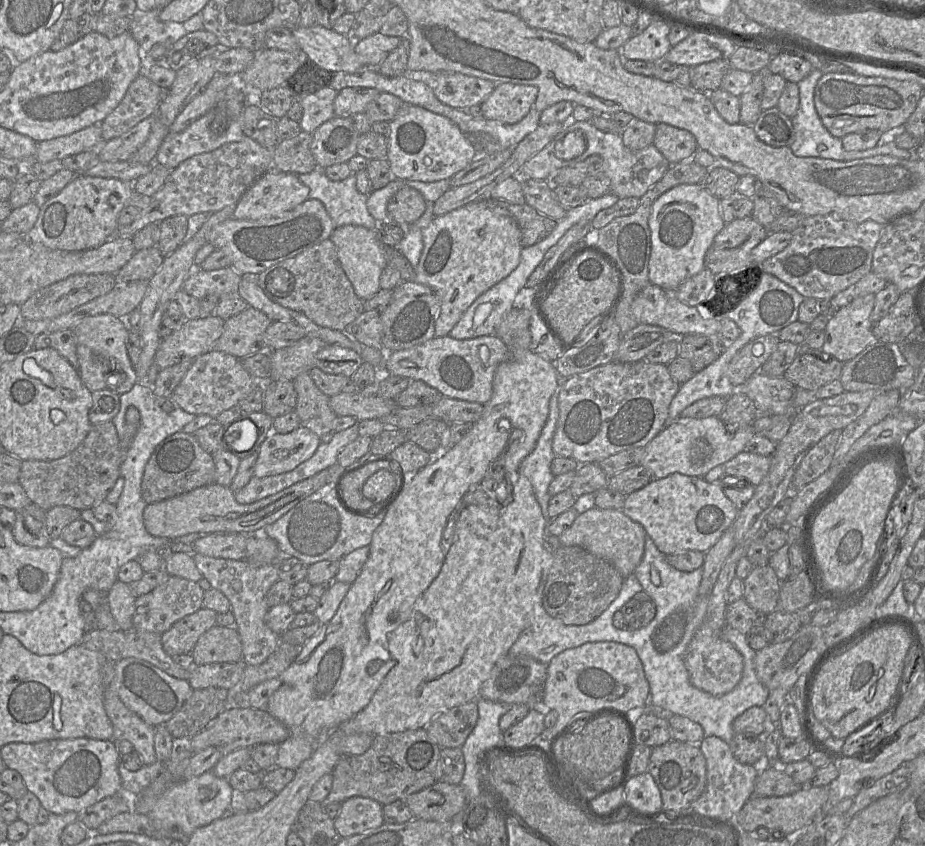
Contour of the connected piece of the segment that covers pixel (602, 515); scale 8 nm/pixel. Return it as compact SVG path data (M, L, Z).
M593 507L579 513L573 524L559 537L561 546L579 546L611 563L623 578L633 575L640 564L645 547L646 531L622 510Z

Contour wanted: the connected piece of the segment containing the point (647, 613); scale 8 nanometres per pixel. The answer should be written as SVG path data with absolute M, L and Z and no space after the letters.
M641 591L614 613L613 625L622 630L636 630L649 624L655 614L654 601Z

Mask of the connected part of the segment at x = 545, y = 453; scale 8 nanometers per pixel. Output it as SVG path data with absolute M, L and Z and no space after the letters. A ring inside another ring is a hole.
M558 393L550 400L550 411L546 424L533 451L522 461L519 473L529 479L535 497L544 516L548 517L548 505L551 498L548 487L554 478L551 463L556 456L553 451L553 439L559 419Z

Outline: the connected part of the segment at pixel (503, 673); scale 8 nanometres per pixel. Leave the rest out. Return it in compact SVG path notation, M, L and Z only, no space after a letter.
M509 656L501 658L493 668L490 677L481 686L478 698L505 704L525 704L546 715L548 709L543 703L543 689L547 677L547 664L527 656Z

